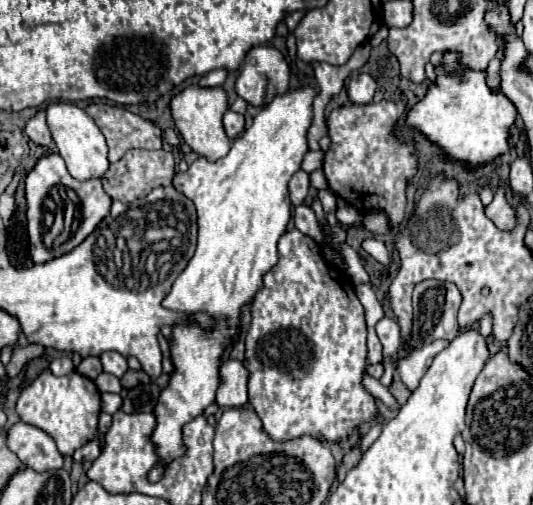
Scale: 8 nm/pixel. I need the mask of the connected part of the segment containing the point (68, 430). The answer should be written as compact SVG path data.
M48 369L42 371L34 383L22 389L16 413L24 423L30 423L42 431L46 431L54 441L62 455L72 457L76 449L92 441L98 433L98 415L100 415L100 391L92 379L72 371L64 377L54 377Z

